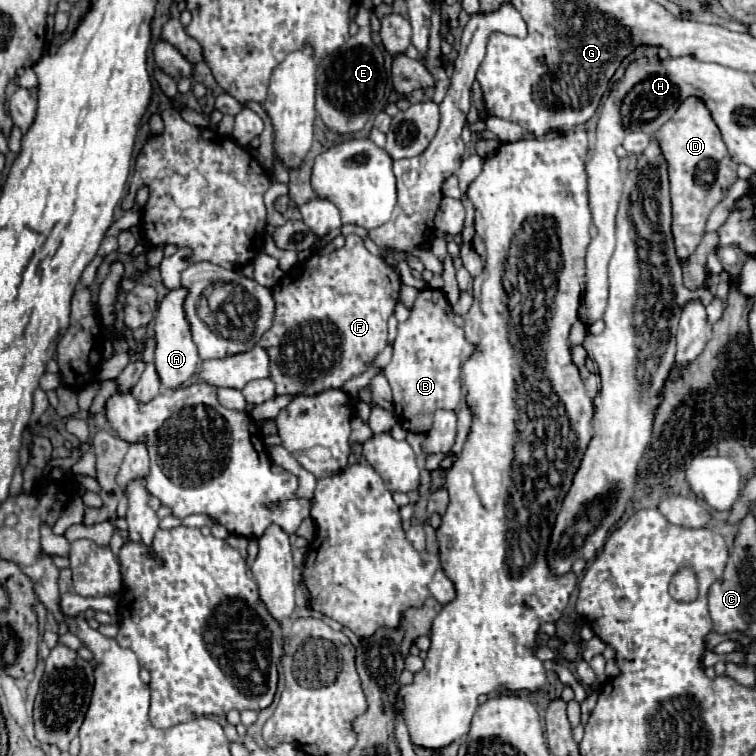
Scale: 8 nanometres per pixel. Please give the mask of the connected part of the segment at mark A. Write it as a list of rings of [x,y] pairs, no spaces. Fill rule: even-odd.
[[[184,288],[168,292],[164,296],[164,300],[160,302],[160,306],[158,306],[156,324],[154,324],[154,332],[156,332],[154,364],[156,364],[156,372],[160,376],[160,384],[166,390],[174,390],[174,388],[182,386],[184,382],[188,382],[196,374],[196,370],[200,366],[198,348],[192,342],[190,324],[188,324],[186,314],[184,314],[184,298],[186,298],[186,290]]]

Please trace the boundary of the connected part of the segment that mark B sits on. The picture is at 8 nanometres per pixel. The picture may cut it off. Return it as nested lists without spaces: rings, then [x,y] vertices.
[[[420,290],[410,318],[398,324],[394,354],[384,368],[384,376],[394,392],[394,412],[398,424],[408,432],[426,434],[432,426],[436,410],[454,410],[462,398],[462,362],[474,352],[474,346],[464,338],[464,330],[454,324],[452,308],[442,290]]]

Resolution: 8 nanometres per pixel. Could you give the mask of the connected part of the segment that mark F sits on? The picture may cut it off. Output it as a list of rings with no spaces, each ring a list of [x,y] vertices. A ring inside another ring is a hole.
[[[350,234],[346,236],[346,244],[344,248],[340,250],[330,250],[322,256],[312,256],[308,258],[306,262],[300,262],[296,264],[292,270],[288,270],[284,274],[284,278],[272,288],[274,292],[274,302],[276,302],[276,310],[274,310],[274,324],[270,326],[270,330],[262,336],[262,340],[258,342],[262,348],[266,348],[268,356],[270,356],[270,380],[274,380],[276,384],[276,396],[318,396],[320,392],[324,390],[330,390],[330,388],[342,388],[342,384],[354,376],[360,376],[364,370],[370,368],[370,364],[374,362],[374,358],[384,350],[386,342],[388,342],[388,318],[394,314],[394,308],[396,308],[396,302],[398,302],[398,296],[400,296],[400,274],[396,272],[396,268],[392,268],[384,258],[380,256],[374,256],[370,254],[366,248],[364,248],[364,242],[360,236],[356,234]]]

